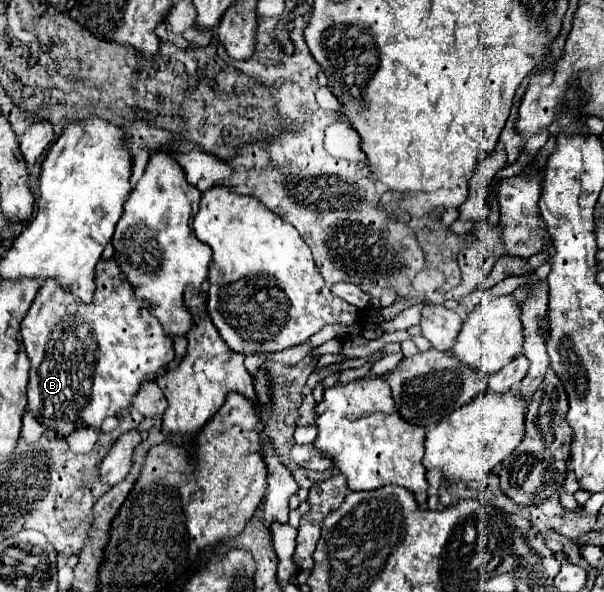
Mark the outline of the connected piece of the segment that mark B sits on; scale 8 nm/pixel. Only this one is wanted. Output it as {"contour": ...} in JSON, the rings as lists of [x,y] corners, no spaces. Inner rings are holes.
{"contour":[[[113,258],[101,260],[97,264],[97,288],[89,304],[79,300],[75,302],[75,296],[63,292],[59,282],[47,280],[21,324],[21,336],[31,360],[27,384],[31,414],[45,420],[63,418],[75,426],[85,424],[101,428],[101,422],[107,416],[117,416],[119,410],[131,406],[133,396],[139,392],[141,382],[147,380],[149,374],[157,376],[157,372],[163,372],[163,366],[169,364],[175,356],[171,336],[165,334],[161,322],[151,314],[149,304],[135,296],[133,286],[129,284],[127,276],[121,274]]]}

